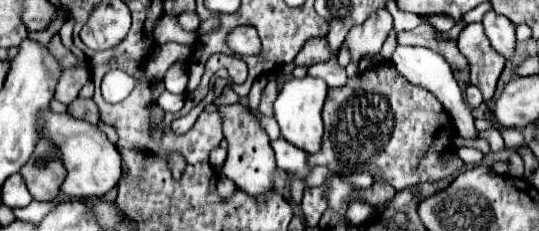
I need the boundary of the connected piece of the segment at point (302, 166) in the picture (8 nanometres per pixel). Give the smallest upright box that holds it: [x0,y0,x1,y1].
[273,138,313,180]

